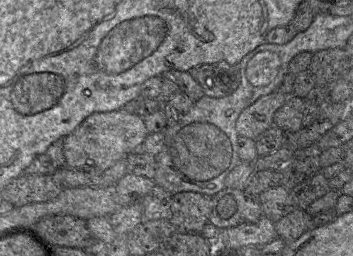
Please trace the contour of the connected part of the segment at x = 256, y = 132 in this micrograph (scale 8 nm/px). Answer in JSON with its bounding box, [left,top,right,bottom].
[236,91,287,140]

